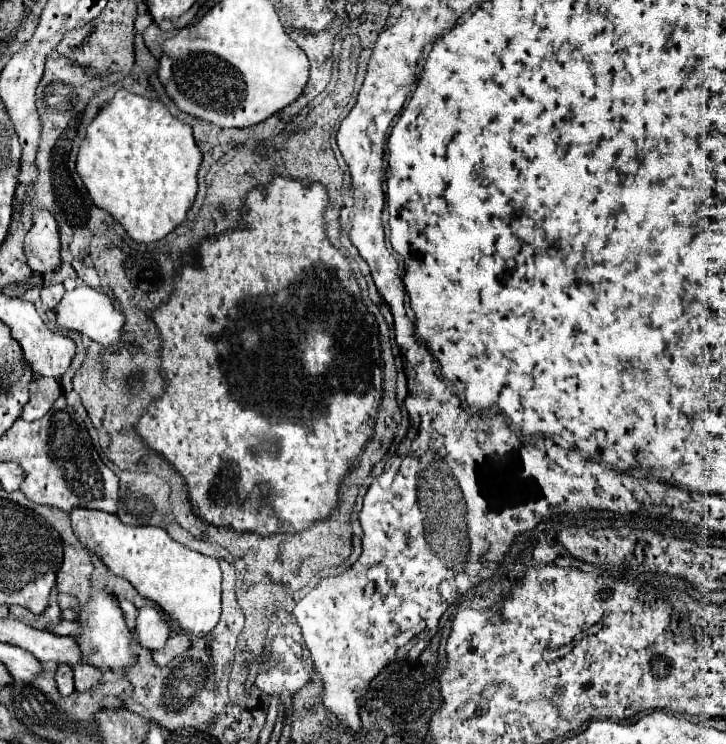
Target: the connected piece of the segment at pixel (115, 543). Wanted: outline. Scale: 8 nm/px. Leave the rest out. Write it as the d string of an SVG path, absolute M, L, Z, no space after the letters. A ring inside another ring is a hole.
M72 508L72 530L76 538L94 552L104 566L120 578L126 578L140 596L160 604L160 608L196 636L208 634L220 618L220 564L212 556L204 556L196 550L170 538L160 526L128 526L122 524L116 514L90 508Z

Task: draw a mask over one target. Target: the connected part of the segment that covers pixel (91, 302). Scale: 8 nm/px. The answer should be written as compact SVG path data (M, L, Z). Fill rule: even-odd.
M80 284L76 286L72 292L66 292L64 298L60 300L58 304L58 310L56 310L56 318L58 318L58 324L66 330L74 330L74 332L80 332L82 336L102 344L102 346L116 346L120 342L120 334L122 334L122 326L124 326L124 314L120 310L114 308L112 300L104 294L104 292L98 292L86 284Z

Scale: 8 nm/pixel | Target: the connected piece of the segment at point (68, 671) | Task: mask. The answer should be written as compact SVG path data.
M60 664L54 678L58 680L58 690L62 696L70 696L74 692L74 672L70 666Z

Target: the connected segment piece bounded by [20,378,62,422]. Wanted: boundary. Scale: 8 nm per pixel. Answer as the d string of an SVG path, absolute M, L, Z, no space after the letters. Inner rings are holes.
M36 378L34 382L30 382L30 400L22 408L20 418L28 422L42 418L50 410L50 404L54 404L60 394L62 388L54 378Z

